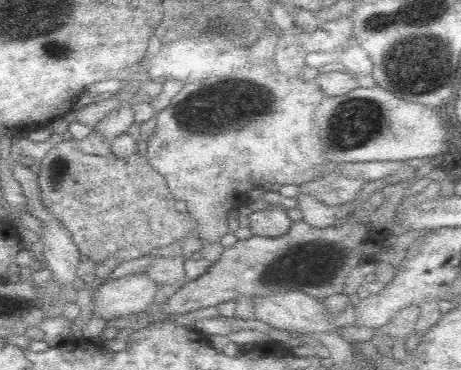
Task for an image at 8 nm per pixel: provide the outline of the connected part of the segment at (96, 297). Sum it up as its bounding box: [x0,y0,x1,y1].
[93,272,157,318]

